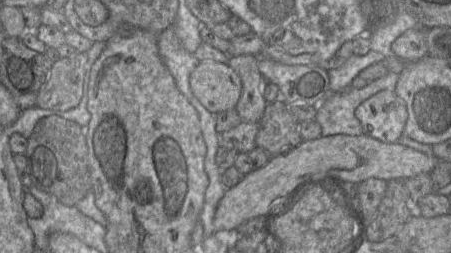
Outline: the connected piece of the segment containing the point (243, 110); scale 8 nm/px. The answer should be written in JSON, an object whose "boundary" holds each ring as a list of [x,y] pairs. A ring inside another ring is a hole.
{"boundary":[[[254,55],[230,56],[227,64],[237,73],[242,83],[242,93],[235,107],[241,122],[259,123],[267,102],[264,99],[264,77],[258,69]]]}

